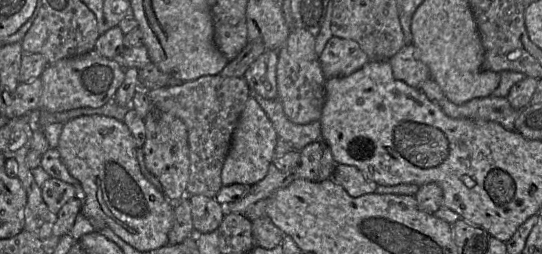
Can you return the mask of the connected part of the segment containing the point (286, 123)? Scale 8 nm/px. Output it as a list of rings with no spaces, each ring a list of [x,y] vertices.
[[[250,91],[273,124],[279,138],[287,142],[294,150],[300,151],[306,145],[321,140],[321,126],[319,121],[309,124],[295,124],[285,115],[279,98],[265,99]]]

